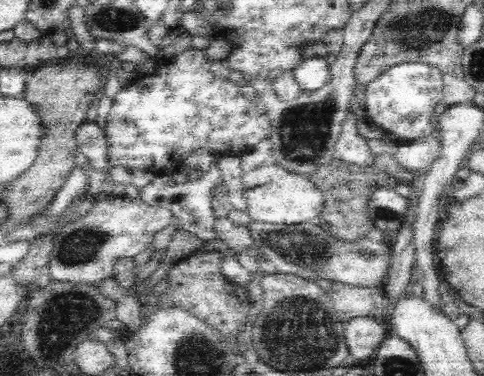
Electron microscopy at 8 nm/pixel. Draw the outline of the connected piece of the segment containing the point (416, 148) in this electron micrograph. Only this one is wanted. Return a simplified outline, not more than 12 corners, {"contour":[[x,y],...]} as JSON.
{"contour":[[426,136],[396,146],[398,162],[427,174],[438,157],[438,138]]}

